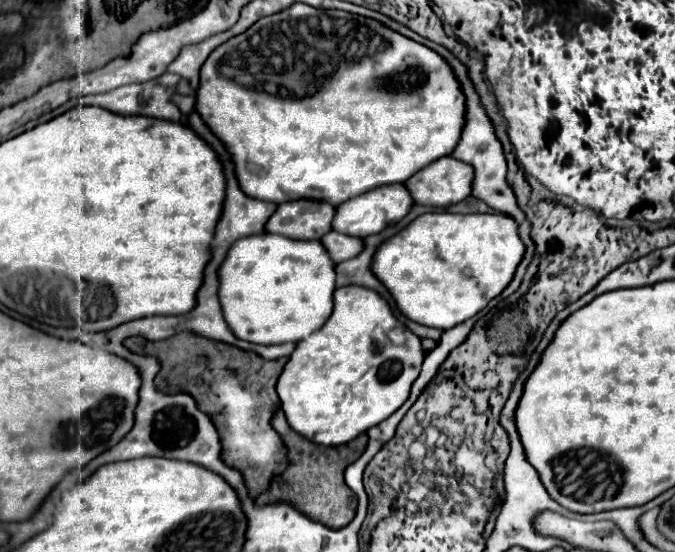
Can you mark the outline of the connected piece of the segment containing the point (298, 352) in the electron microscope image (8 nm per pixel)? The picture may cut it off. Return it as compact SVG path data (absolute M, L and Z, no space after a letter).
M348 285L348 287L340 287L340 289L334 291L334 311L332 311L330 319L324 323L324 327L322 327L320 331L316 331L314 335L310 335L308 339L300 341L300 343L296 345L294 353L290 355L288 363L284 365L284 369L282 369L282 373L280 373L278 381L276 381L276 393L278 393L278 399L280 399L280 407L282 407L282 411L284 411L284 415L286 415L288 425L290 425L298 435L302 435L302 437L306 437L308 441L314 441L314 443L318 443L318 445L326 445L326 447L330 447L330 445L344 445L344 443L356 439L360 433L366 433L366 431L368 431L370 427L374 427L376 423L388 419L388 417L408 399L408 391L410 391L410 387L412 387L412 383L414 383L414 379L416 379L416 375L418 375L418 371L420 371L420 363L424 361L424 351L422 351L422 345L420 345L420 339L418 339L418 337L406 339L404 345L392 343L392 341L388 339L388 333L390 333L396 325L398 325L398 321L394 319L392 309L388 307L388 303L386 303L376 291L366 289L366 287L358 287L358 285Z

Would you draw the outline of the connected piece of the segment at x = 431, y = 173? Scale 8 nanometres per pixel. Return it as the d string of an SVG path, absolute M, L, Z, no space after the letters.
M442 157L416 171L404 187L414 203L428 207L448 207L470 195L472 167L452 157Z

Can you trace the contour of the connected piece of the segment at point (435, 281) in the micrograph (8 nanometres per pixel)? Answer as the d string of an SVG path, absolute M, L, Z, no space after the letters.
M424 213L404 231L386 239L372 257L372 273L388 289L402 315L414 323L434 329L450 329L476 315L490 299L502 293L520 263L520 237L512 219L500 213L490 215L456 215Z

